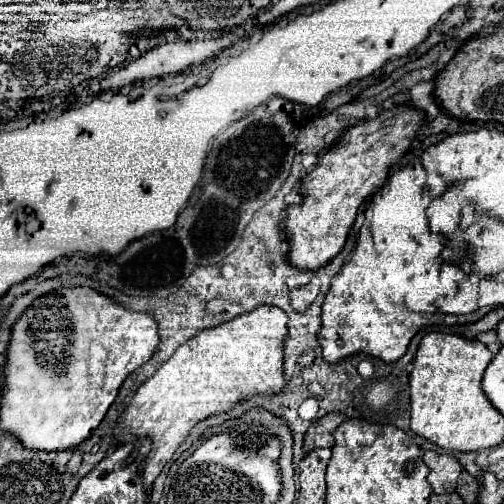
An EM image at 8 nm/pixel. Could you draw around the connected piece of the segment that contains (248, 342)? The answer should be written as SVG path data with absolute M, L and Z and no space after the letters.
M260 305L232 321L202 329L196 337L182 343L176 353L134 391L132 401L116 421L112 437L118 445L132 443L140 447L146 439L152 443L150 453L138 465L146 495L152 491L152 483L162 467L200 419L228 411L236 401L252 397L254 393L276 393L284 389L282 341L286 337L286 321L288 317L280 307Z

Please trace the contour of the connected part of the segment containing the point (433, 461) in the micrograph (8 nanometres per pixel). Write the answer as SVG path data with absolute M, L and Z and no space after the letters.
M426 451L422 459L430 469L428 483L432 485L434 493L450 493L450 491L456 489L458 471L462 471L462 465L458 463L456 457L444 455L444 453Z

